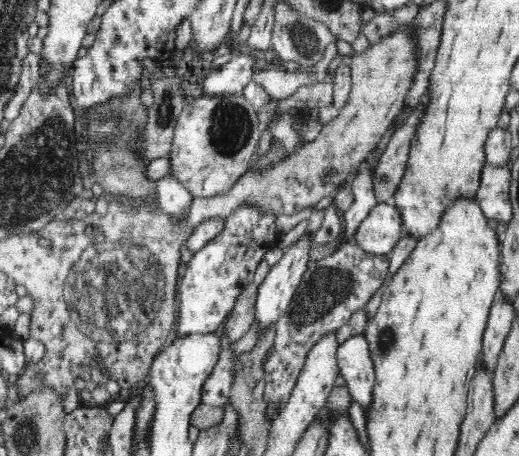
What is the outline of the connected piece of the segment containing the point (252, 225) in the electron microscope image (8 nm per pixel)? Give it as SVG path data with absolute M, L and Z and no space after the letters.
M242 205L236 209L224 221L224 228L212 240L209 240L202 248L194 254L185 257L187 267L186 274L178 286L180 296L180 310L178 310L178 322L176 322L176 339L182 339L195 333L209 334L222 328L224 318L233 312L239 296L254 281L256 268L265 257L266 252L277 246L280 237L276 230L276 215L264 213L258 207Z

